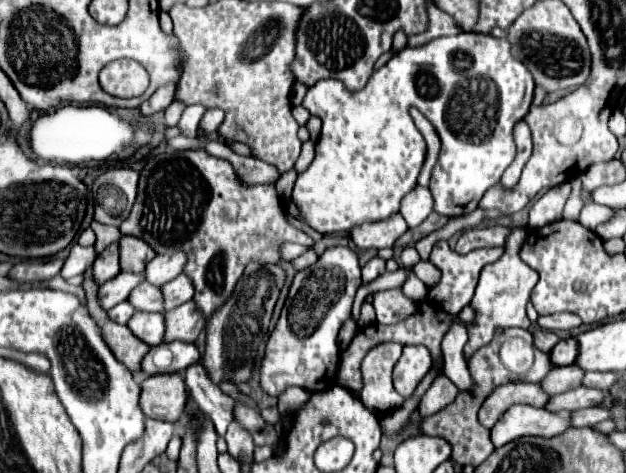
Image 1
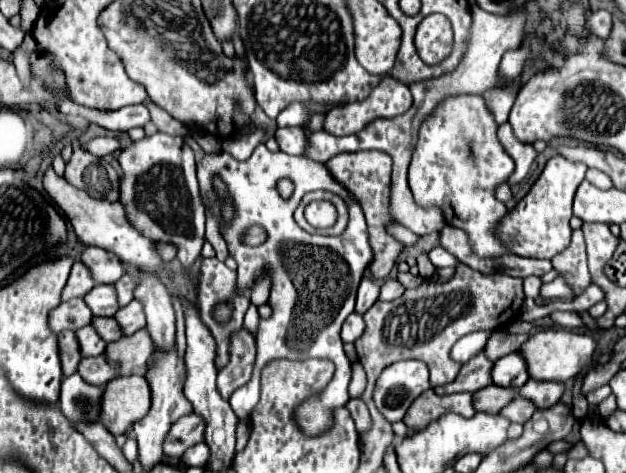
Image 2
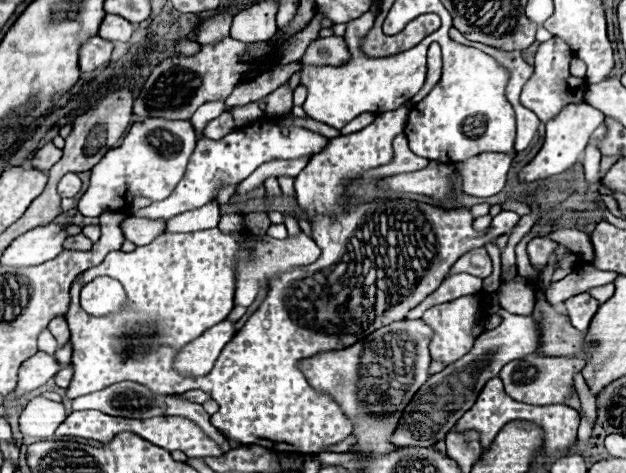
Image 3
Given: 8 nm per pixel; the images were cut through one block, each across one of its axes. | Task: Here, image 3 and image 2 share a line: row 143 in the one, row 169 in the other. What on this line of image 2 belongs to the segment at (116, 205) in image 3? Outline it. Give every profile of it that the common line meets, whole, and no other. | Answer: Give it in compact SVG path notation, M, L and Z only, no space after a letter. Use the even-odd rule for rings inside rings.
M156 132L152 136L146 136L144 140L138 140L124 148L118 158L122 166L122 188L120 188L120 202L126 206L128 218L132 226L138 226L140 232L146 232L148 236L154 236L158 242L170 242L178 246L178 260L186 268L186 274L194 260L200 256L202 244L204 244L204 206L200 200L200 188L196 180L196 162L192 148L178 136Z

